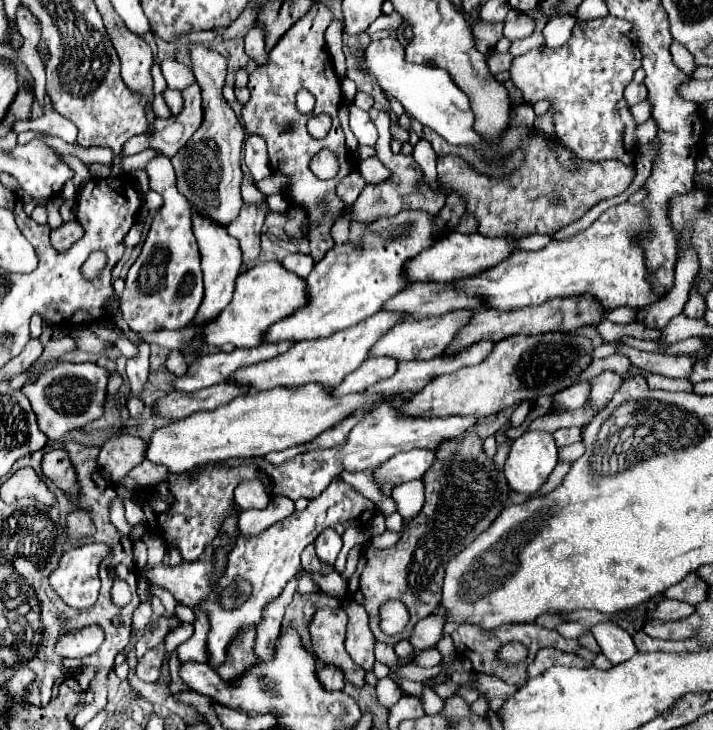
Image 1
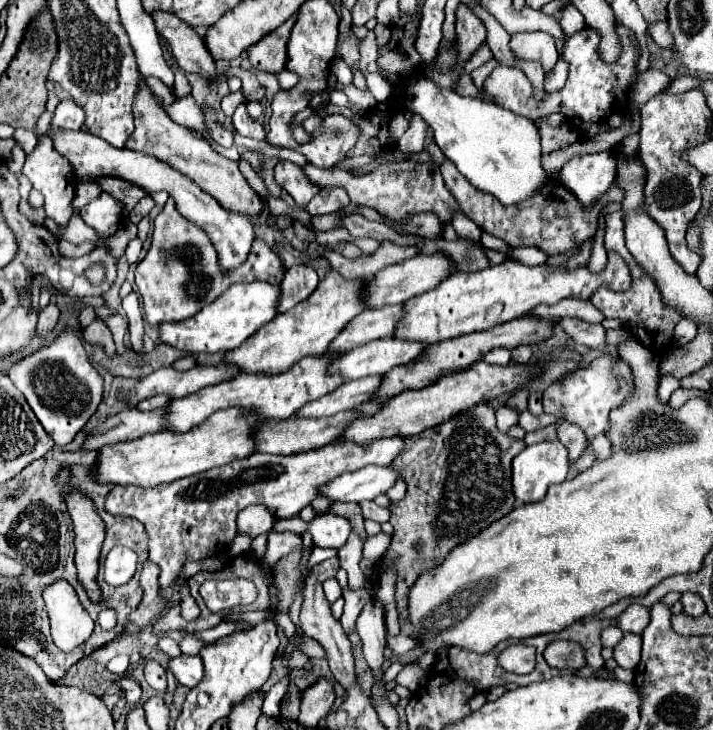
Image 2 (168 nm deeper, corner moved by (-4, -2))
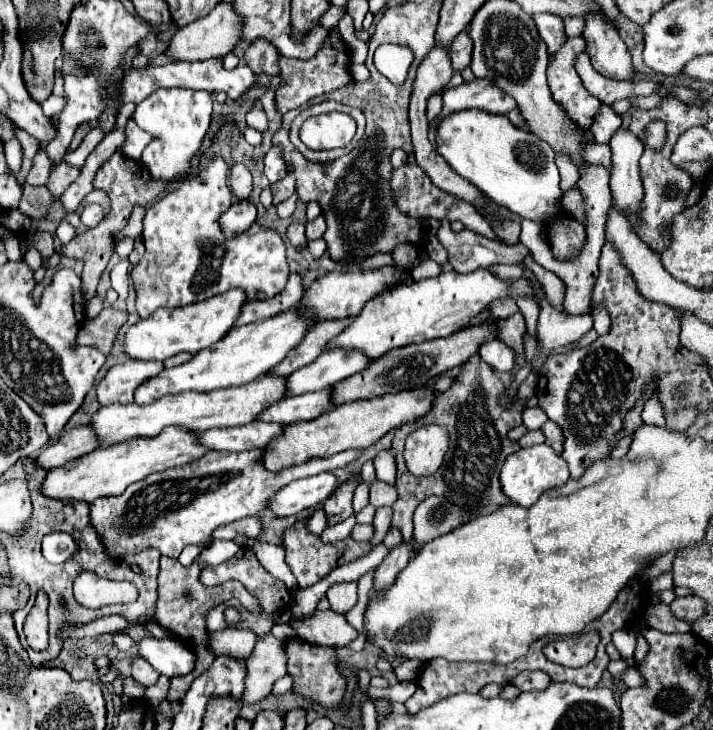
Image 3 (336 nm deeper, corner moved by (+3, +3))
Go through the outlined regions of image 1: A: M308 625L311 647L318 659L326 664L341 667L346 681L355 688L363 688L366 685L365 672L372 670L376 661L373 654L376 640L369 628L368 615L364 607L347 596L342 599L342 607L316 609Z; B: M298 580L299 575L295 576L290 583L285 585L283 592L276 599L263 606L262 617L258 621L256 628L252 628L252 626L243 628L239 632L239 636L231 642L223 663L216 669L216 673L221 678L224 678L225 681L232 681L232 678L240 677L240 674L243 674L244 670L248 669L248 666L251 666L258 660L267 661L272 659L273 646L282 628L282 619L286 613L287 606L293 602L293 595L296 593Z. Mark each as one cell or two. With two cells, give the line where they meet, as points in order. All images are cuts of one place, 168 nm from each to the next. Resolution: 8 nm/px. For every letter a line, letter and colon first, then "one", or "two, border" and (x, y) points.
A: two, border (341, 608), (347, 615), (344, 648), (350, 658), (365, 671)
B: two, border (256, 628), (253, 651), (258, 659)

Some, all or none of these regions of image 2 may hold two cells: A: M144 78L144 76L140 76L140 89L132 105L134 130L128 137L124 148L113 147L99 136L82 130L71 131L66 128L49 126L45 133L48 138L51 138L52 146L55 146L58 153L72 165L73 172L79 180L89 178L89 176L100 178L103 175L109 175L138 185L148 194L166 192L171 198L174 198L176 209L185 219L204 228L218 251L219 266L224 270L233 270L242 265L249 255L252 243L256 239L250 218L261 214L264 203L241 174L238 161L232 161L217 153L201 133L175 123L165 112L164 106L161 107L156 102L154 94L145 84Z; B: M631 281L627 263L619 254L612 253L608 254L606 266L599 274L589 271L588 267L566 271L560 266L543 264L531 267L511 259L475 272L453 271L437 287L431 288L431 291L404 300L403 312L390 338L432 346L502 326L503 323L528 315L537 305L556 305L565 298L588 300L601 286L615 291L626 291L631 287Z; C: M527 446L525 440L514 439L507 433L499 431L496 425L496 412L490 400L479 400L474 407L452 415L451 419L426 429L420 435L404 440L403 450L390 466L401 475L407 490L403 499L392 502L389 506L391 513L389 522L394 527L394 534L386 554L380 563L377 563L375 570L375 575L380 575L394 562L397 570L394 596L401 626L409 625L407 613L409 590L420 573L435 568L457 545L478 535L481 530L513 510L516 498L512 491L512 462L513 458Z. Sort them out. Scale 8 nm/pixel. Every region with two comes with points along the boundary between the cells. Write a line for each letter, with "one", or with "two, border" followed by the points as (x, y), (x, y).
A: two, border (123, 148), (155, 156), (184, 174), (224, 207), (250, 217)
B: one
C: one

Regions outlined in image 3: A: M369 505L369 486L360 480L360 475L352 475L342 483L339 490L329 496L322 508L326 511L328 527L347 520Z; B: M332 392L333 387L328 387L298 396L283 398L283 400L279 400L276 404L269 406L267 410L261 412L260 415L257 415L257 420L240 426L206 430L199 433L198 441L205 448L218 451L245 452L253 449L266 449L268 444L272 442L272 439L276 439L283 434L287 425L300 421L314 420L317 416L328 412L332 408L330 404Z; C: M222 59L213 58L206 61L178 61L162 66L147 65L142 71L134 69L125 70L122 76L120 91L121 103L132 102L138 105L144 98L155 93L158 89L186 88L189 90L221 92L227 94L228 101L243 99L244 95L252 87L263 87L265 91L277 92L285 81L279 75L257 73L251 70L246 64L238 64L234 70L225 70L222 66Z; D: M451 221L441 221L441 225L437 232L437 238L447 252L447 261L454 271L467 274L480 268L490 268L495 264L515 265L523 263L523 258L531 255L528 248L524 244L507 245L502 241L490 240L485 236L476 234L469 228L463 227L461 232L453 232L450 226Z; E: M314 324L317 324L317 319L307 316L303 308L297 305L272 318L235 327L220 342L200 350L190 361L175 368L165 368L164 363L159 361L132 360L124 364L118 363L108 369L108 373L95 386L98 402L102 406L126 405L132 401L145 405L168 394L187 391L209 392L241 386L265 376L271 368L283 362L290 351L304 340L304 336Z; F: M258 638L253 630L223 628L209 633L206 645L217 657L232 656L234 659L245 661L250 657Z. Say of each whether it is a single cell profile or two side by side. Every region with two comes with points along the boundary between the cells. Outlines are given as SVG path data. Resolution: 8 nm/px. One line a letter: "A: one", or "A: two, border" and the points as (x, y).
A: two, border (360, 480), (352, 492), (353, 514)
B: two, border (256, 420), (272, 421), (286, 425)
C: one
D: one
E: two, border (165, 368), (146, 379), (135, 390), (133, 400)
F: one

